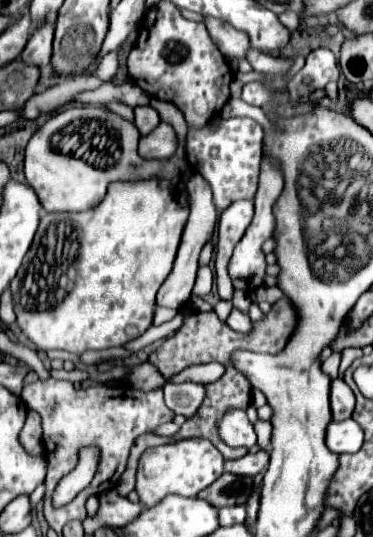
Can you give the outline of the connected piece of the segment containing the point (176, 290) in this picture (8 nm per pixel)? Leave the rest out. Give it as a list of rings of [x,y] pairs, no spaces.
[[[195,173],[187,181],[187,191],[189,191],[191,215],[189,215],[189,221],[187,221],[187,225],[183,229],[183,237],[181,237],[181,245],[179,245],[179,251],[177,251],[177,259],[175,259],[173,271],[169,273],[169,277],[165,279],[165,283],[161,285],[161,289],[157,293],[157,307],[181,309],[191,299],[191,291],[193,291],[193,285],[195,285],[195,279],[197,279],[199,253],[201,253],[203,245],[211,239],[215,223],[217,223],[217,211],[213,207],[213,199],[211,199],[211,187],[199,173]]]

